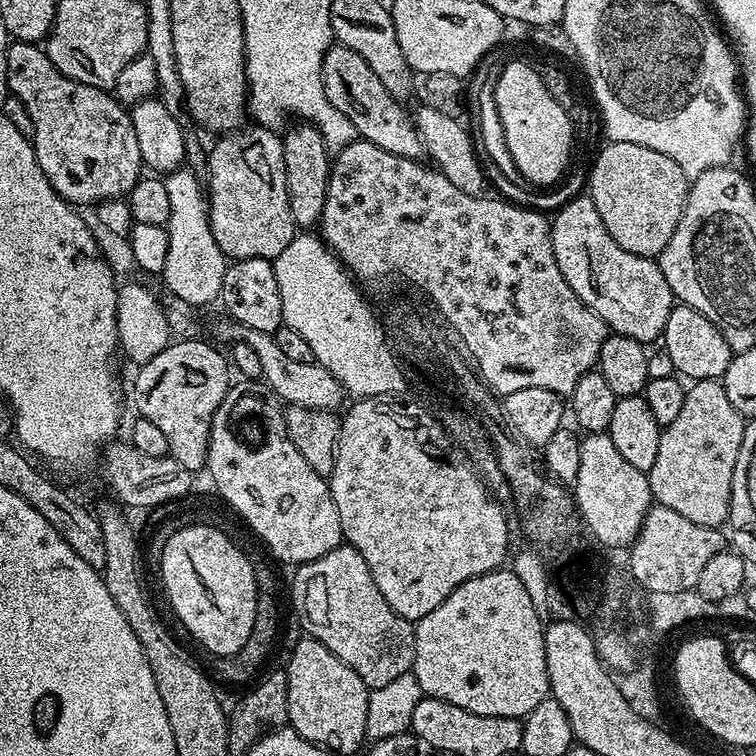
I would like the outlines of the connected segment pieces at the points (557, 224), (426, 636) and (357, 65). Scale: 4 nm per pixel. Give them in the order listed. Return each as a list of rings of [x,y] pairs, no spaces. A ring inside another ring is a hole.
[[[581,194],[555,209],[550,220],[552,245],[562,278],[582,298],[582,302],[615,335],[634,338],[640,344],[659,341],[666,330],[666,318],[674,307],[674,297],[666,274],[653,257],[630,254],[610,238],[591,196]]]
[[[512,570],[504,571],[487,572],[462,582],[462,586],[455,588],[450,598],[442,602],[442,606],[434,606],[430,614],[415,621],[416,649],[412,673],[425,697],[450,702],[450,706],[462,706],[462,710],[470,710],[470,714],[498,718],[526,717],[538,702],[549,699],[545,625],[534,612],[522,582]]]
[[[337,44],[331,47],[322,56],[323,86],[326,88],[327,100],[353,122],[361,139],[370,141],[388,153],[421,159],[425,153],[424,146],[409,112],[407,114],[402,108],[404,106],[386,90],[386,86],[383,86],[374,70],[371,70],[360,54],[355,54],[349,47]]]

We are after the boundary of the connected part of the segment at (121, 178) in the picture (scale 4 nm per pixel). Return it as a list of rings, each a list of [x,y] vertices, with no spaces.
[[[24,40],[8,45],[6,78],[9,93],[17,96],[22,106],[26,106],[26,114],[30,114],[30,139],[38,158],[38,166],[42,166],[50,186],[54,186],[54,190],[63,200],[73,206],[95,206],[101,200],[127,197],[142,175],[140,151],[129,109],[111,91],[86,86],[82,82],[66,78],[66,74],[62,74],[56,69],[54,62],[50,62],[47,51],[39,43],[28,44]]]

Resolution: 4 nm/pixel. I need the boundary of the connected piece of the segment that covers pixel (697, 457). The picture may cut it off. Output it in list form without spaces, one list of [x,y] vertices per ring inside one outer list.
[[[719,379],[697,380],[691,387],[684,393],[678,418],[663,425],[654,466],[646,475],[652,499],[659,507],[678,510],[690,522],[720,528],[730,510],[732,471],[734,462],[738,462],[746,420],[726,398]]]

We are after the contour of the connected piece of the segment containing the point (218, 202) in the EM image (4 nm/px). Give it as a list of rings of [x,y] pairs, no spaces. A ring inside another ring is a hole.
[[[241,126],[235,132],[226,132],[213,148],[207,149],[206,203],[208,225],[214,234],[214,242],[233,261],[246,258],[262,258],[275,261],[286,246],[298,234],[294,214],[290,214],[290,198],[286,190],[286,166],[284,165],[284,142],[273,129],[259,126]]]

